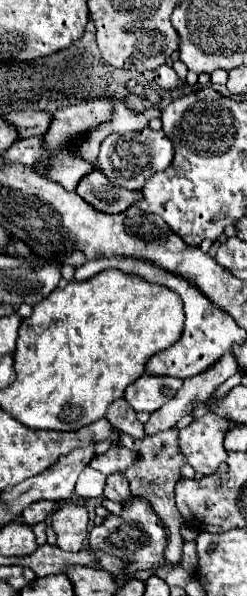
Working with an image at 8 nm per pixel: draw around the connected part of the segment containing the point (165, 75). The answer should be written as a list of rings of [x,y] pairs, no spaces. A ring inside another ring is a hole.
[[[163,64],[163,66],[155,68],[155,84],[159,88],[171,88],[173,90],[173,88],[181,86],[181,80],[179,80],[179,76],[175,74],[175,70],[171,66]]]

